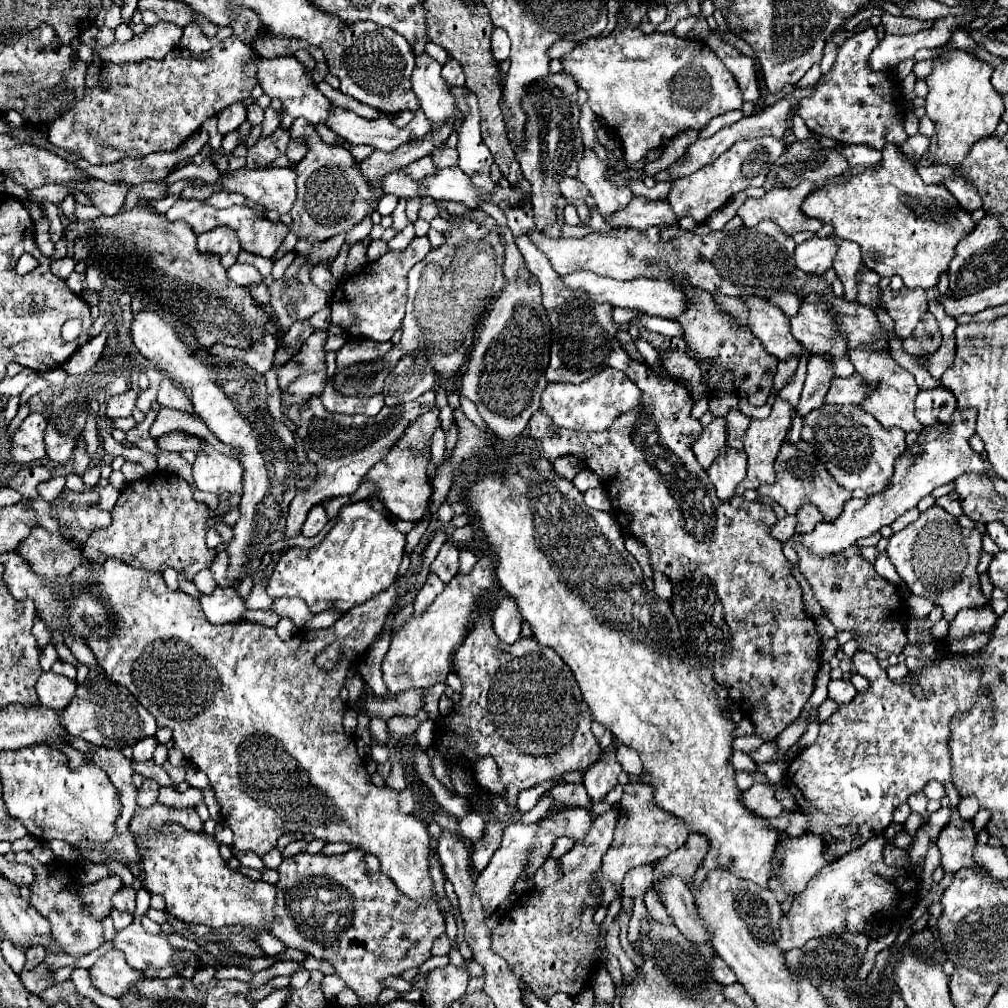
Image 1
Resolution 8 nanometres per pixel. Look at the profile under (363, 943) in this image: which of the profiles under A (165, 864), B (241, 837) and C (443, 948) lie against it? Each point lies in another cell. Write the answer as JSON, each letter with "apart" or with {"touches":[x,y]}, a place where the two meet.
{"A":{"touches":[273,907]},"B":{"touches":[391,878]},"C":{"touches":[433,942]}}

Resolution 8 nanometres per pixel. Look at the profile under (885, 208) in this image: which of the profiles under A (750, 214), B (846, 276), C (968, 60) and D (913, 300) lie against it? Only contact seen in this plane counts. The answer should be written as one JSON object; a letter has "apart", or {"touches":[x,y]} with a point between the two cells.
{"A":{"touches":[808,214]},"B":{"touches":[853,242]},"C":{"touches":[956,198]},"D":{"touches":[914,288]}}

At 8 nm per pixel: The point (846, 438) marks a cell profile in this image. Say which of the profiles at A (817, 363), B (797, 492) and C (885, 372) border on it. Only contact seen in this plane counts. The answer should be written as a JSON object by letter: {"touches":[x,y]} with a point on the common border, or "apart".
{"A":{"touches":[813,409]},"B":{"touches":[831,474]},"C":{"touches":[890,428]}}

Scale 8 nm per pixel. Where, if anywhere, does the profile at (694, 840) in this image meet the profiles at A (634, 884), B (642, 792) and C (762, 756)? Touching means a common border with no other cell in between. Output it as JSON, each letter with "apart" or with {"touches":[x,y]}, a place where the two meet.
{"A":{"touches":[652,874]},"B":{"touches":[674,850]},"C":"apart"}

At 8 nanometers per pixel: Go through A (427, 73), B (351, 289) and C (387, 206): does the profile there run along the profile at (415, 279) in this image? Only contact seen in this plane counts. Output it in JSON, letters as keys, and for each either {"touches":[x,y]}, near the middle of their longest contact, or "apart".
{"A":"apart","B":{"touches":[407,285]},"C":"apart"}

